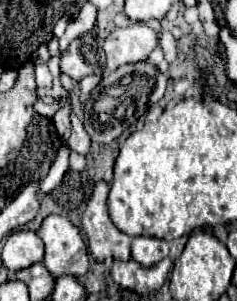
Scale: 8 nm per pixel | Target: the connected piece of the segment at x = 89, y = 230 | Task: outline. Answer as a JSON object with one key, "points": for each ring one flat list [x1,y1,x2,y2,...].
{"points":[[106,181,96,183,88,207,82,215,82,227,96,261,104,261,108,257,126,261,130,259,132,239,112,223,106,205,108,191,110,191,110,183]]}

